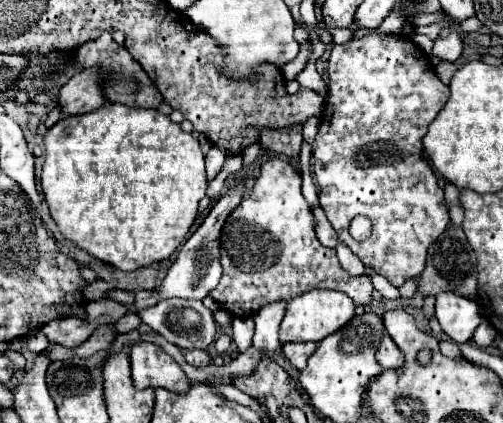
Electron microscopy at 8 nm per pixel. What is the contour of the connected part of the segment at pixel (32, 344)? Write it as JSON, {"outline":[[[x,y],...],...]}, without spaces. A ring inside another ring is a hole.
{"outline":[[[38,330],[37,332],[32,332],[29,336],[26,337],[25,344],[30,351],[35,354],[39,354],[48,348],[49,342]]]}

